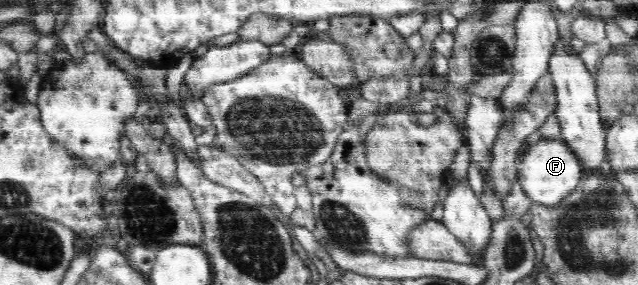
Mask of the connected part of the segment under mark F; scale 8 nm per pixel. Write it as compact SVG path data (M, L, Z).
M541 139L537 144L532 144L525 152L525 157L518 168L519 183L523 191L533 203L542 204L545 207L558 205L571 192L579 187L585 171L581 161L573 153L572 148L563 140Z

